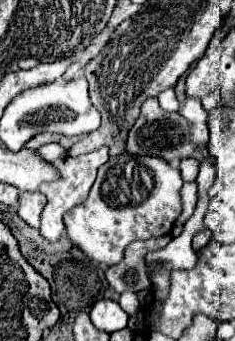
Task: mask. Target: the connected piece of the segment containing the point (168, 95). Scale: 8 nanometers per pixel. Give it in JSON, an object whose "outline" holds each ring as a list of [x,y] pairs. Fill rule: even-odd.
{"outline":[[[173,87],[161,91],[161,95],[157,95],[157,99],[159,99],[161,109],[165,109],[165,111],[179,111],[179,107],[181,107],[181,103],[175,99]]]}

